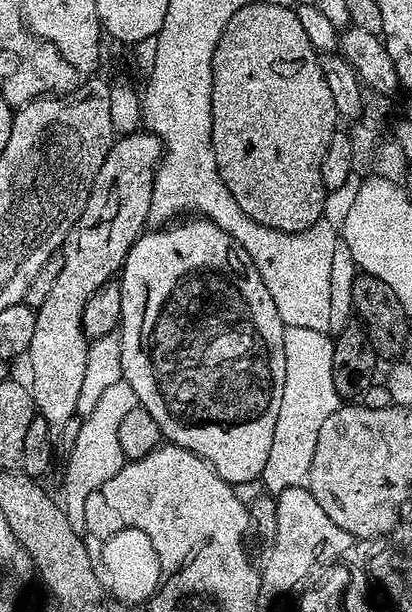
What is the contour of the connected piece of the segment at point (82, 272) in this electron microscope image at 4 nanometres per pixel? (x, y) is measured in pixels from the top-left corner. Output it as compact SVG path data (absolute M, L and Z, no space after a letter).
M136 132L134 134L125 134L118 137L114 141L113 147L107 152L107 160L103 160L103 168L99 168L99 176L95 176L95 180L91 184L91 192L87 196L87 204L83 208L83 212L79 216L79 220L75 220L75 224L70 228L69 235L65 237L61 243L60 253L63 256L63 268L59 268L59 276L55 280L55 285L51 287L51 293L48 294L47 300L43 300L41 306L36 307L37 319L35 320L35 333L31 336L31 344L27 351L27 359L29 358L29 370L33 373L33 382L31 381L31 393L33 395L33 405L36 413L43 420L47 420L49 429L54 432L64 431L65 425L74 421L77 414L77 405L79 404L79 391L83 385L83 375L87 368L87 352L89 351L90 339L85 337L83 332L83 308L87 308L87 300L91 300L91 292L95 292L95 288L105 285L120 271L121 265L125 263L127 252L134 246L137 239L141 237L149 222L149 208L151 202L151 188L153 187L153 173L157 170L157 164L160 161L161 145L160 139L148 132Z

